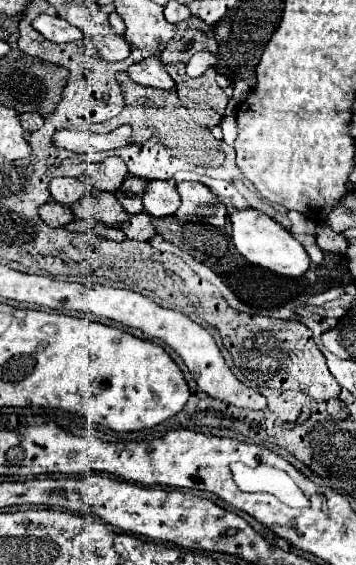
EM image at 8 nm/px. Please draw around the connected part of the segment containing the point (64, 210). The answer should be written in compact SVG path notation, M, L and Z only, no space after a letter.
M45 202L39 206L39 218L53 228L65 226L73 220L73 212L69 206L63 206L59 202Z

